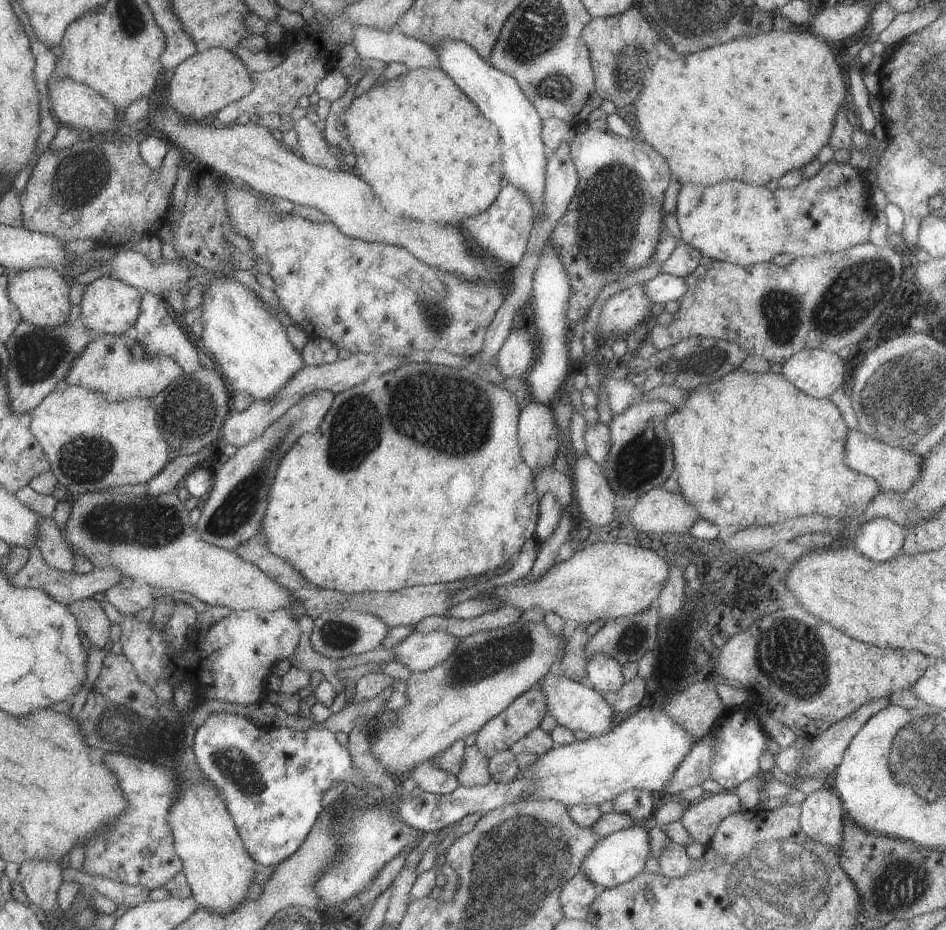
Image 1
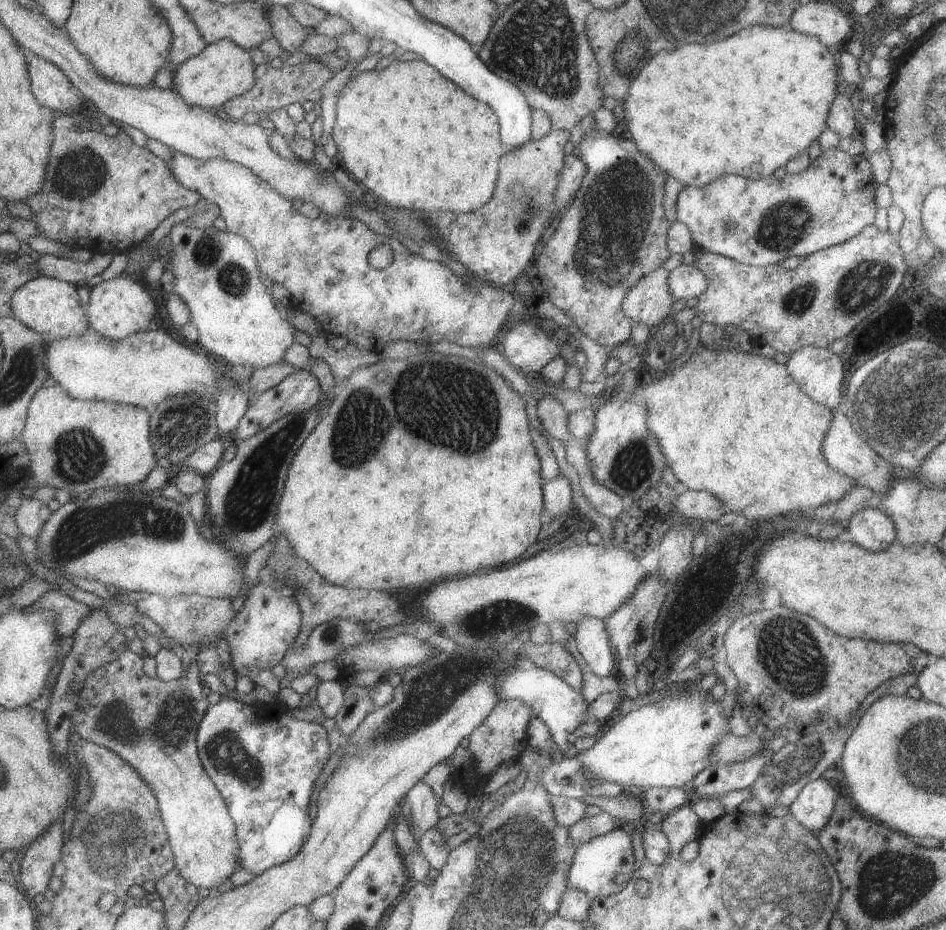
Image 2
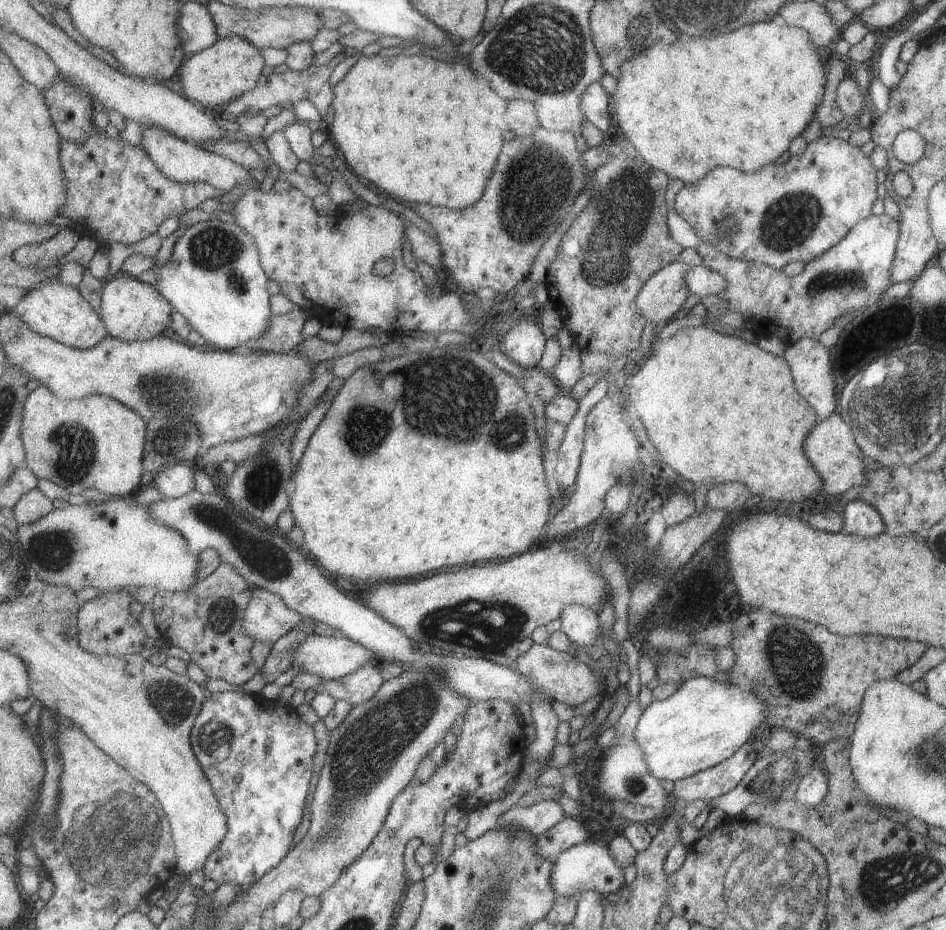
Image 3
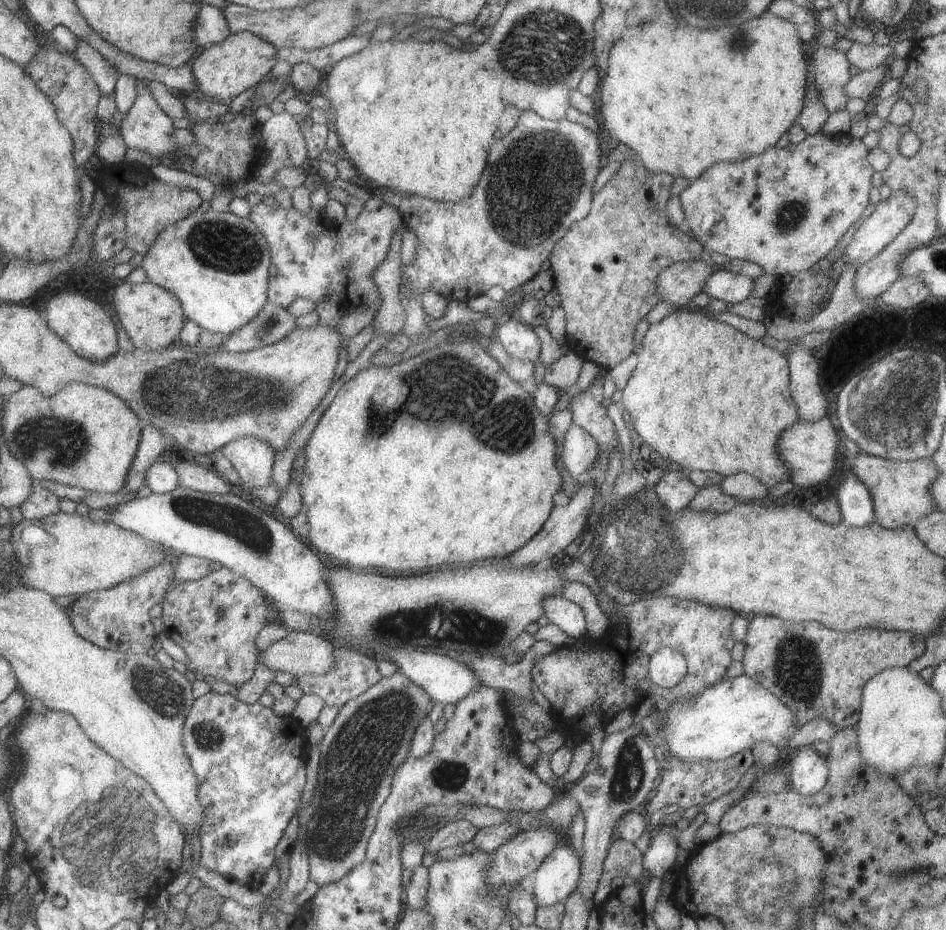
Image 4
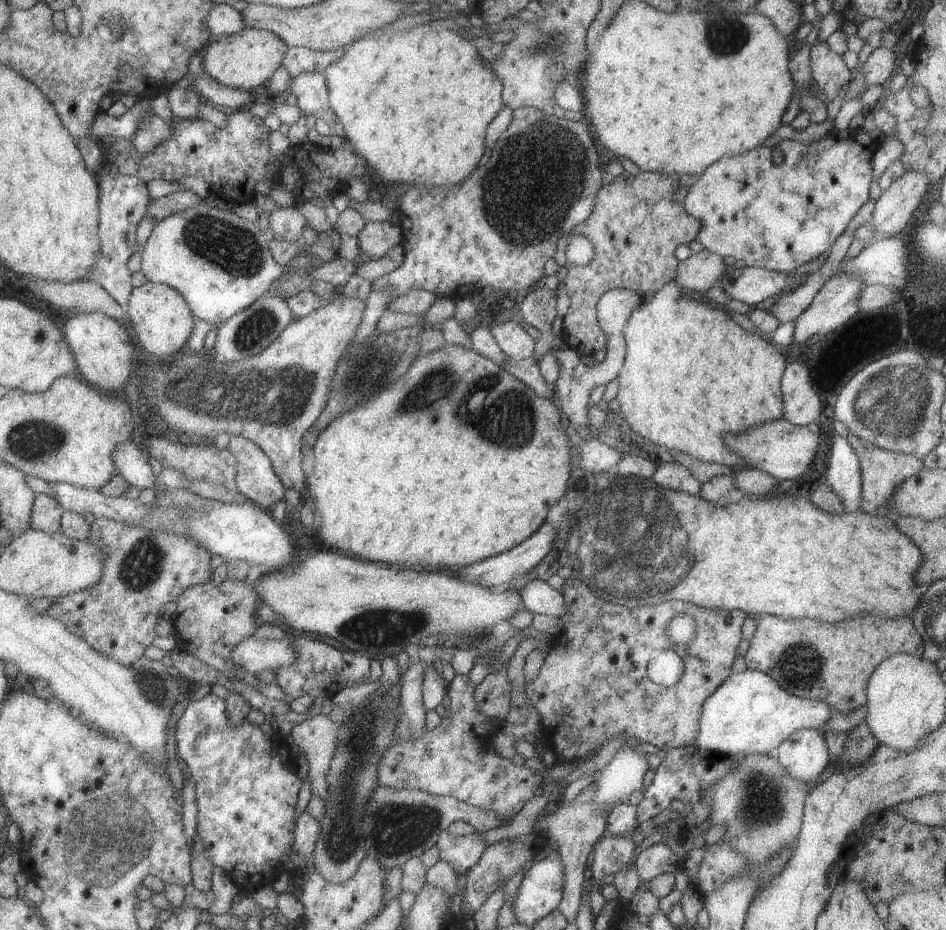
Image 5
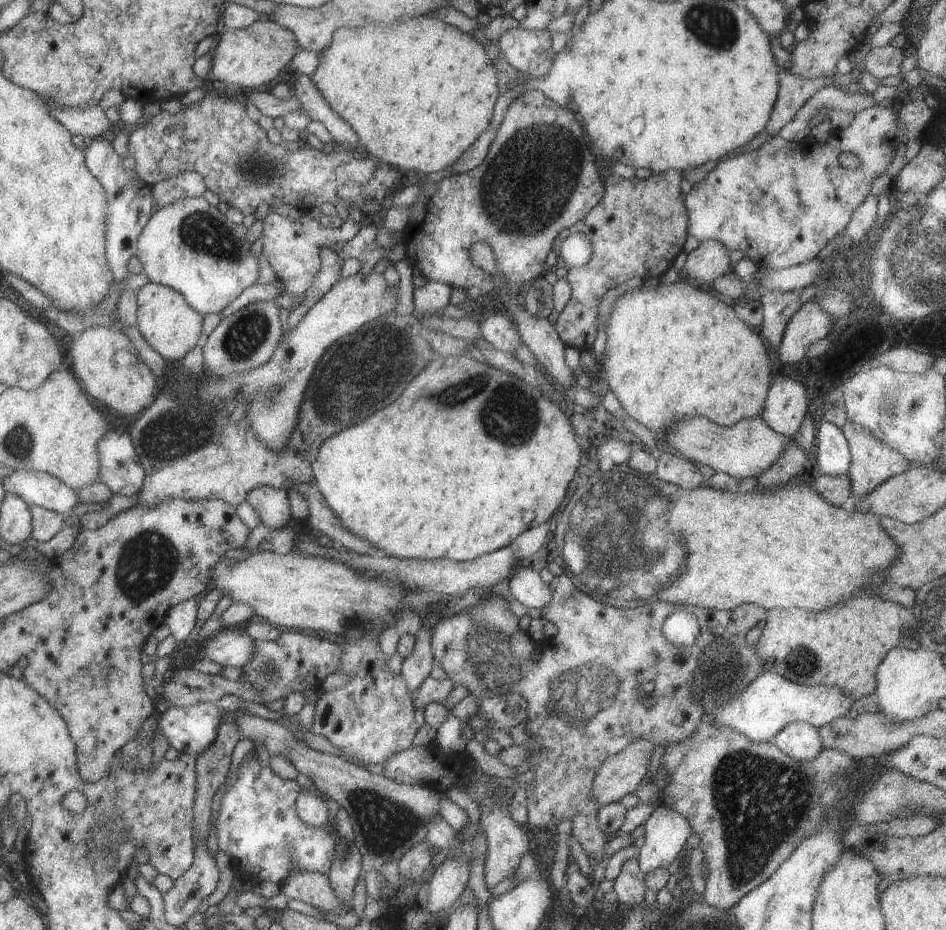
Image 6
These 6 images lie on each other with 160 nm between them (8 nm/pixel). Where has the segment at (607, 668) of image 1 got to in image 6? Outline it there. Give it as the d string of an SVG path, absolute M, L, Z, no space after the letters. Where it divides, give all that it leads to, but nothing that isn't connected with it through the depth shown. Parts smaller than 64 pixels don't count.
M527 565L515 568L513 576L508 578L508 587L510 590L511 599L517 600L526 606L527 608L541 608L544 604L550 601L551 589L548 587L548 583L541 580L540 574L531 569Z

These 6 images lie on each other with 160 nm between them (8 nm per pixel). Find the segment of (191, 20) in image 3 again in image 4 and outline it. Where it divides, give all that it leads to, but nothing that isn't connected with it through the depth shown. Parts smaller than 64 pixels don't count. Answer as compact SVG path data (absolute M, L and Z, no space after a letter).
M202 4L194 24L194 37L199 46L205 47L227 38L231 34L223 9Z

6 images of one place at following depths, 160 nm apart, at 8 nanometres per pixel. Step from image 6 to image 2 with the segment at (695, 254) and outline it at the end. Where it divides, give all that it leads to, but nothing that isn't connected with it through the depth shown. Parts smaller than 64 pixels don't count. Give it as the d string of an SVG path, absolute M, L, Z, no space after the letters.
M657 267L642 276L627 292L622 300L622 311L632 320L632 324L642 322L653 330L667 316L672 316L669 308L675 298L667 286L668 276L669 271L663 267Z

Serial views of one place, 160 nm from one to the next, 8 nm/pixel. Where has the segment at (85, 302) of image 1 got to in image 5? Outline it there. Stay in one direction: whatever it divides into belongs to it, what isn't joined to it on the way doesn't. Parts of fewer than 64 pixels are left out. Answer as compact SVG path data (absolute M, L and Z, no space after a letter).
M146 281L131 289L127 304L132 338L138 348L160 359L173 358L185 350L195 318L185 299L175 289L166 284Z

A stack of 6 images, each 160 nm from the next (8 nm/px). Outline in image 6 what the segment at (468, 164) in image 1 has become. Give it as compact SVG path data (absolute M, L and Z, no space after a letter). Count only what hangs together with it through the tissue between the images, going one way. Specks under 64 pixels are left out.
M421 15L394 23L369 23L362 27L345 28L339 27L333 31L331 42L319 53L317 66L308 77L314 87L322 94L329 108L338 116L348 122L355 131L359 142L366 148L371 157L396 166L401 174L407 174L409 170L425 173L426 176L439 170L443 170L460 157L460 154L487 128L493 104L497 100L498 78L495 67L489 62L484 46L473 39L473 36L457 30L441 22L438 18Z

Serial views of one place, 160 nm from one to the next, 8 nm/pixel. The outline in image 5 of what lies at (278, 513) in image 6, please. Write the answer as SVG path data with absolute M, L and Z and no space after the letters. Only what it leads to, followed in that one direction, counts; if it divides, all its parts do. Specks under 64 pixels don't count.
M231 435L226 447L235 457L234 479L239 493L268 511L272 504L283 500L285 488L273 472L271 461L256 444L244 436Z

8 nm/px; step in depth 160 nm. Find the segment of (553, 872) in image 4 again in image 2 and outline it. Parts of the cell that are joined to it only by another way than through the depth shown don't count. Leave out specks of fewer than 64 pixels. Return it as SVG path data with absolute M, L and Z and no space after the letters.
M613 828L604 835L591 838L575 849L566 874L566 886L590 897L606 897L619 892L630 879L634 862L630 836L621 828Z

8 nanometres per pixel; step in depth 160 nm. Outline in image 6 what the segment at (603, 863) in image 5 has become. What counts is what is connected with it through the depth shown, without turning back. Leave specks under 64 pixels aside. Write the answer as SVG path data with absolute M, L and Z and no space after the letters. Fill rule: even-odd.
M567 570L554 576L548 587L551 589L550 601L540 608L540 616L557 627L551 638L535 642L517 625L518 618L511 613L509 601L495 593L469 610L458 611L451 616L439 614L439 621L430 631L432 657L444 670L447 679L452 680L453 684L465 686L468 694L477 700L505 693L519 694L524 698L527 708L522 723L529 736L525 742L540 743L525 758L528 770L533 772L526 790L527 822L534 829L552 831L562 818L567 818L572 824L570 833L578 840L587 857L593 857L589 858L589 862L605 863L605 858L601 857L609 838L599 830L596 819L598 804L590 797L591 785L602 762L637 737L652 737L657 745L663 747L687 738L698 725L703 712L689 694L693 668L697 666L699 670L697 662L700 662L700 654L706 651L713 637L746 633L761 618L765 618L765 610L757 604L740 604L731 610L719 610L663 601L641 602L632 609L620 609L596 601L587 594L587 590L579 590L579 580L567 574ZM675 611L688 612L699 623L698 635L689 646L675 646L663 636L662 624ZM649 680L654 682L654 691L650 694L653 704L645 708L635 690L639 682Z

